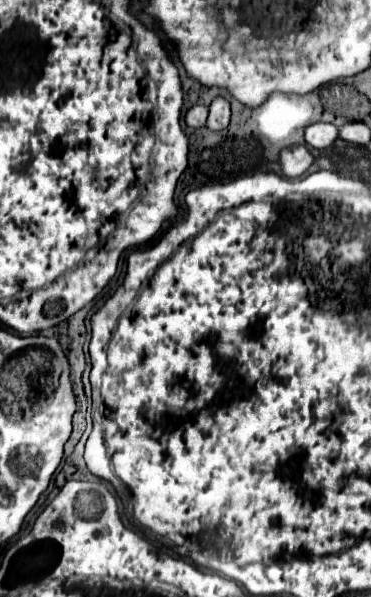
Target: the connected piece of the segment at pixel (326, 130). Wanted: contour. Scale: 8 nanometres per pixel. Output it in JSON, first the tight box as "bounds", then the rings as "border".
{"bounds":[305,122,339,148],"border":[[[327,122],[313,124],[305,130],[305,142],[313,148],[327,148],[339,138],[339,128]]]}

